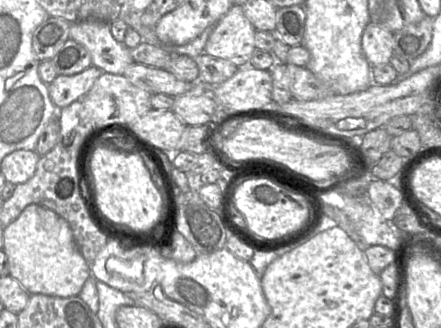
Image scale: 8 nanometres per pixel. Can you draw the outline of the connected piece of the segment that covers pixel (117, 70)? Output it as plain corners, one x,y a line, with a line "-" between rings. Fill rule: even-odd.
98,20
70,23
69,36
89,51
92,65
99,68
102,72
123,75
126,68
134,63
130,54
130,49
128,49
123,43
117,42
112,36
110,23

